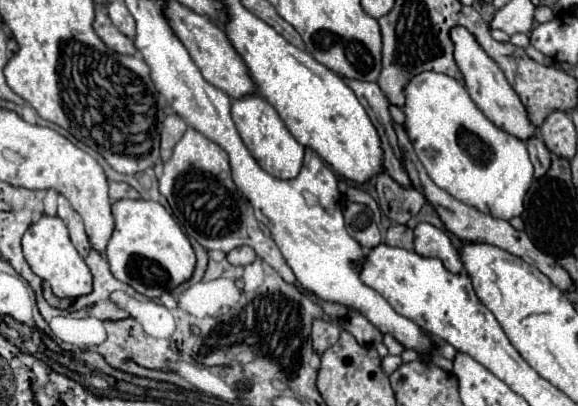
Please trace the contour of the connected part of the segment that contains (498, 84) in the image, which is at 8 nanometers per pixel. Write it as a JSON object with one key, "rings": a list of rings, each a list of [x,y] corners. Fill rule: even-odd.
{"rings":[[[455,26],[449,30],[449,38],[453,40],[453,58],[459,66],[459,72],[463,76],[463,84],[471,96],[471,100],[477,104],[477,108],[499,128],[503,128],[505,132],[527,140],[529,136],[535,134],[535,126],[529,122],[525,106],[521,104],[519,96],[515,94],[515,90],[511,88],[511,84],[507,82],[505,74],[501,72],[501,68],[497,66],[497,62],[493,58],[487,56],[487,52],[481,48],[481,44],[475,40],[475,36],[463,28],[463,26]]]}

